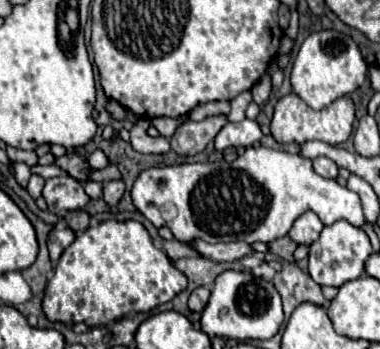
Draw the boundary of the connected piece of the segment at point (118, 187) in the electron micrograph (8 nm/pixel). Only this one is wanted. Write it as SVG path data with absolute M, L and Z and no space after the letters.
M113 180L113 182L107 182L107 184L103 186L103 198L105 198L105 202L107 202L109 206L117 206L119 200L123 198L123 194L125 194L125 184L123 184L123 180Z

